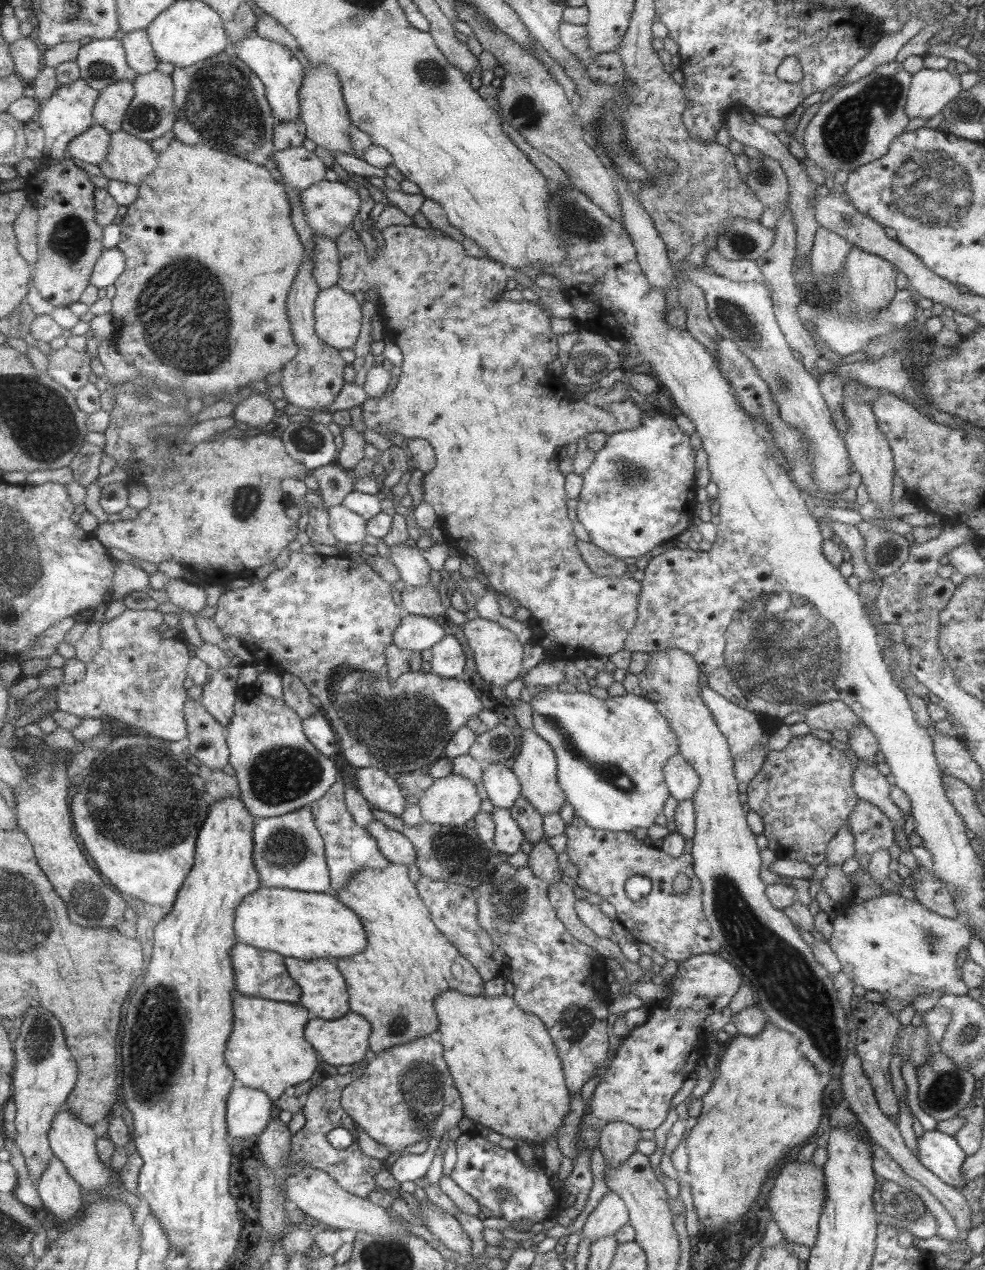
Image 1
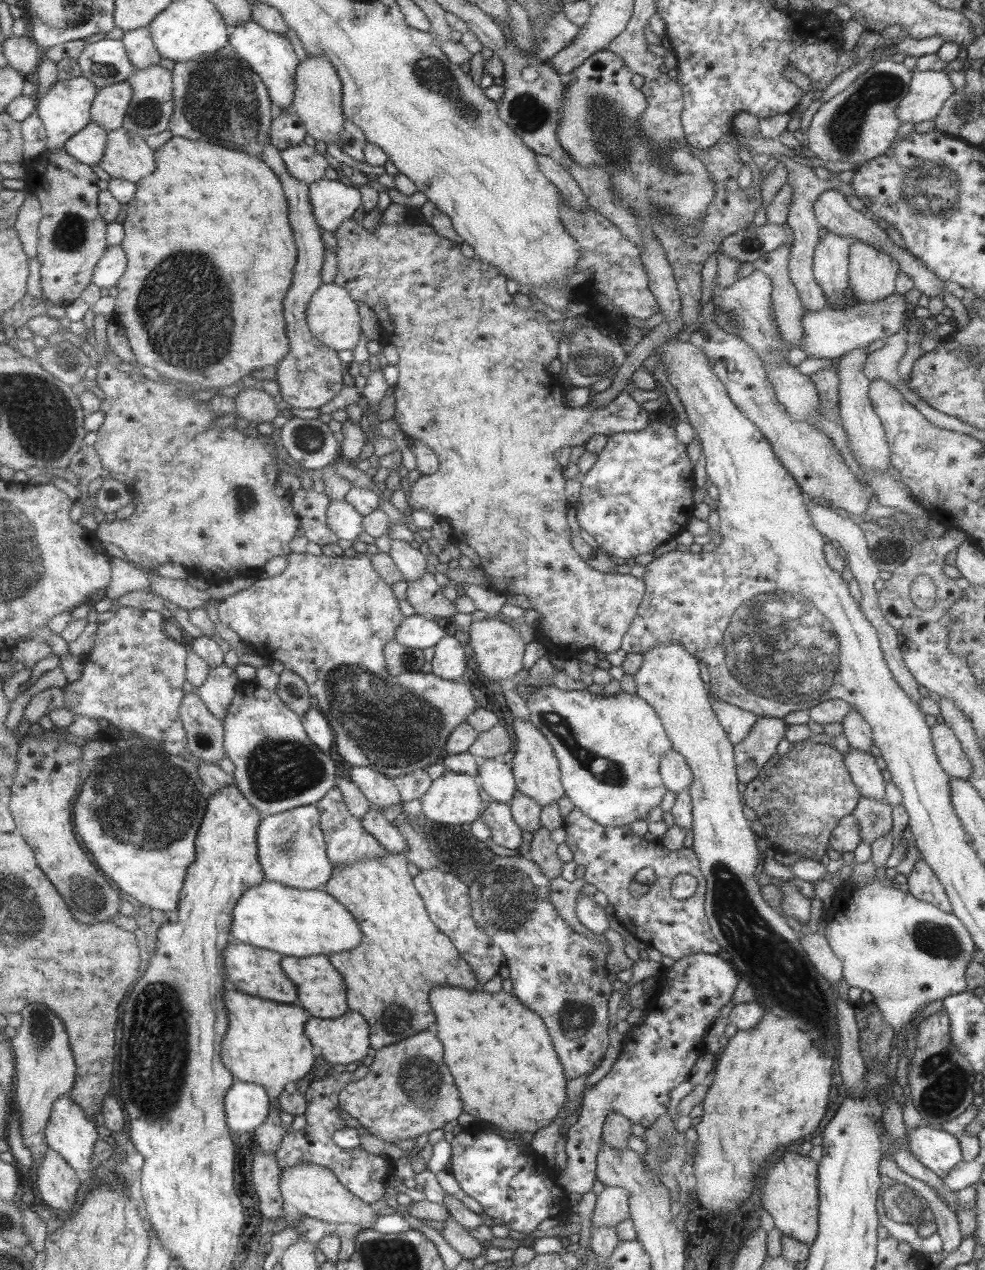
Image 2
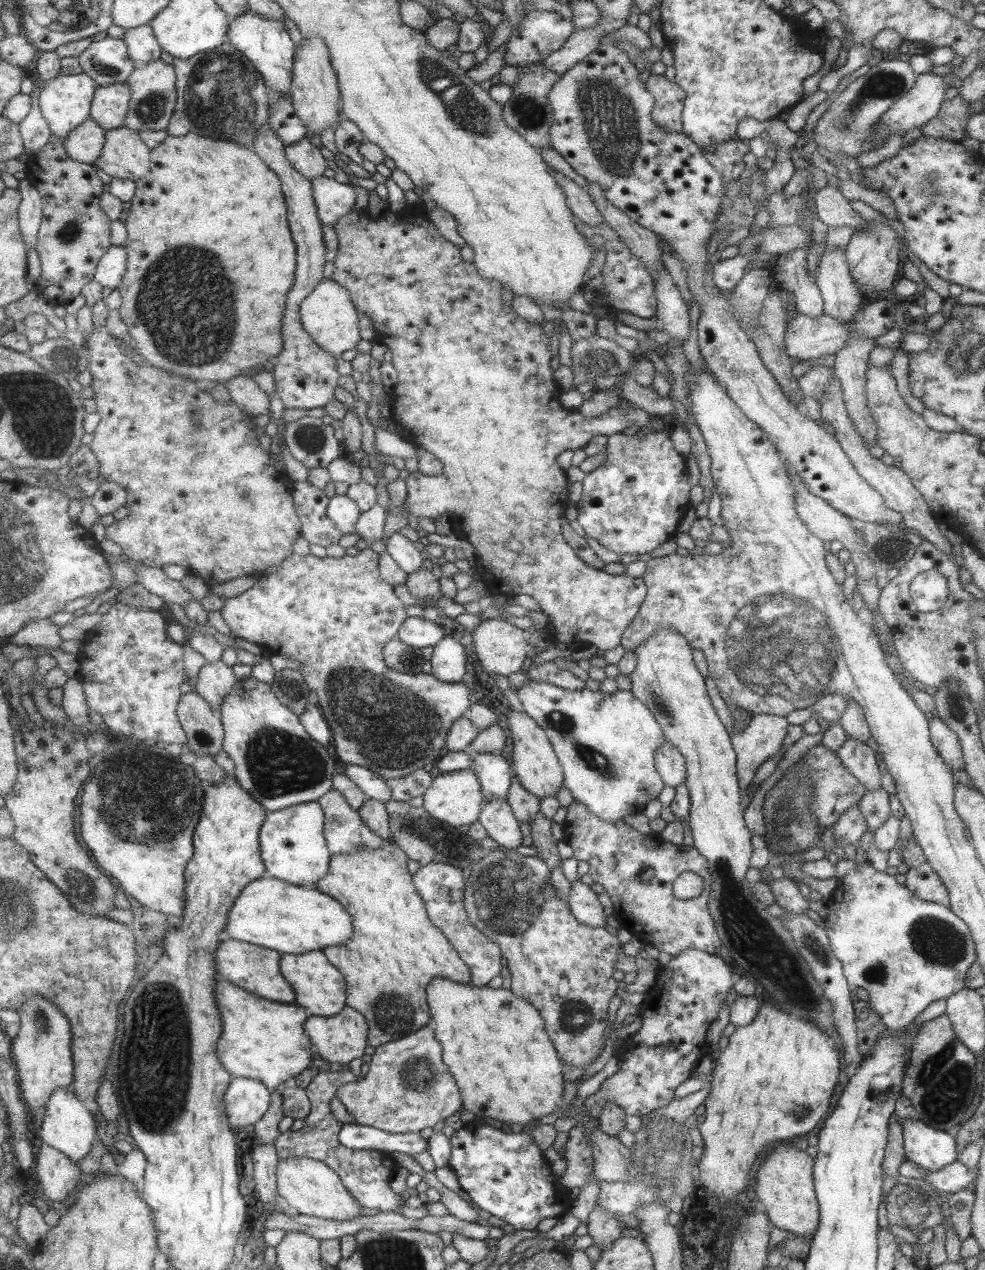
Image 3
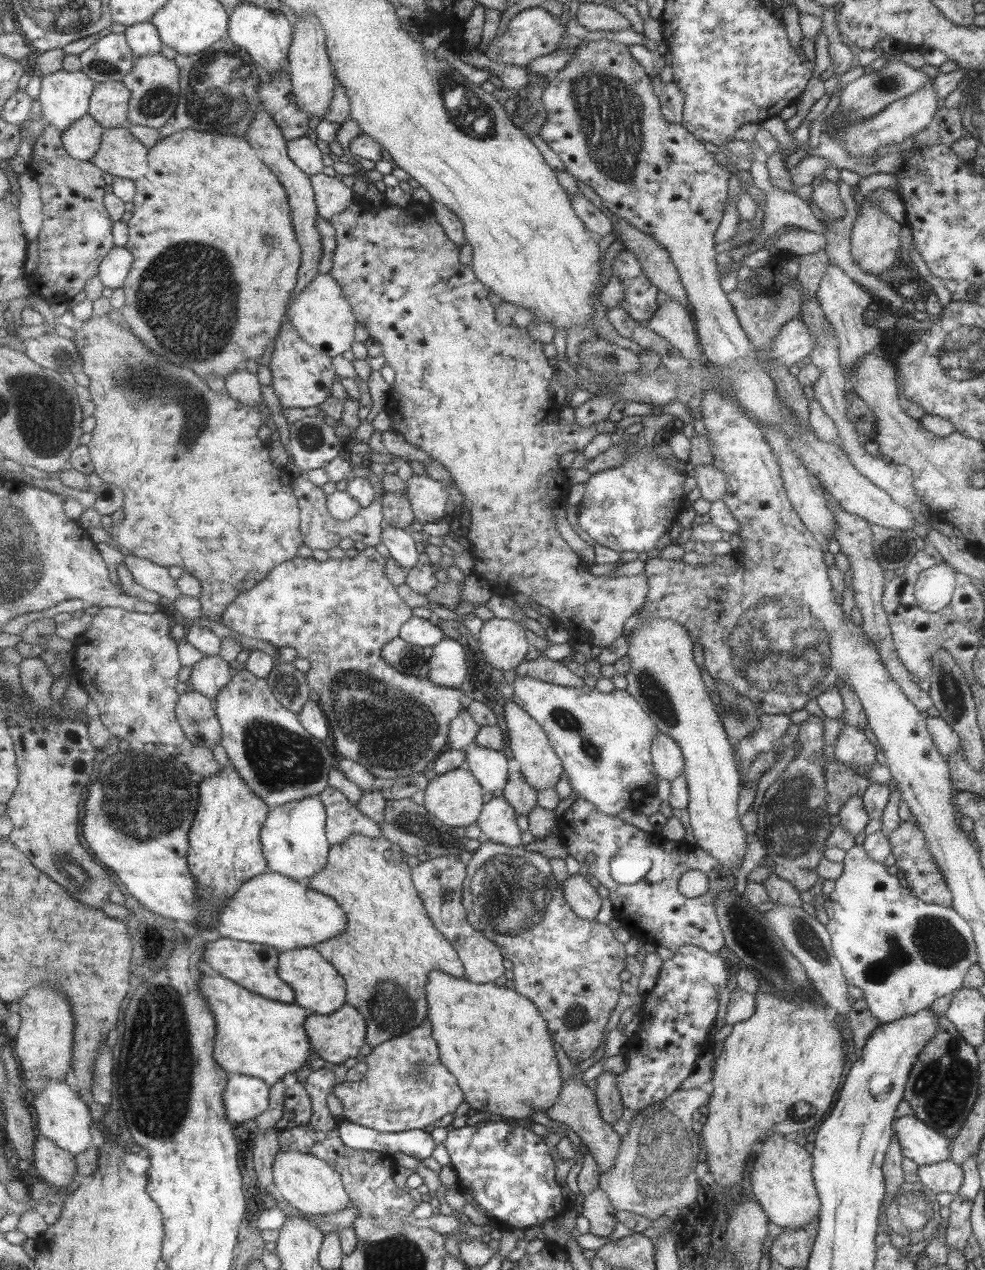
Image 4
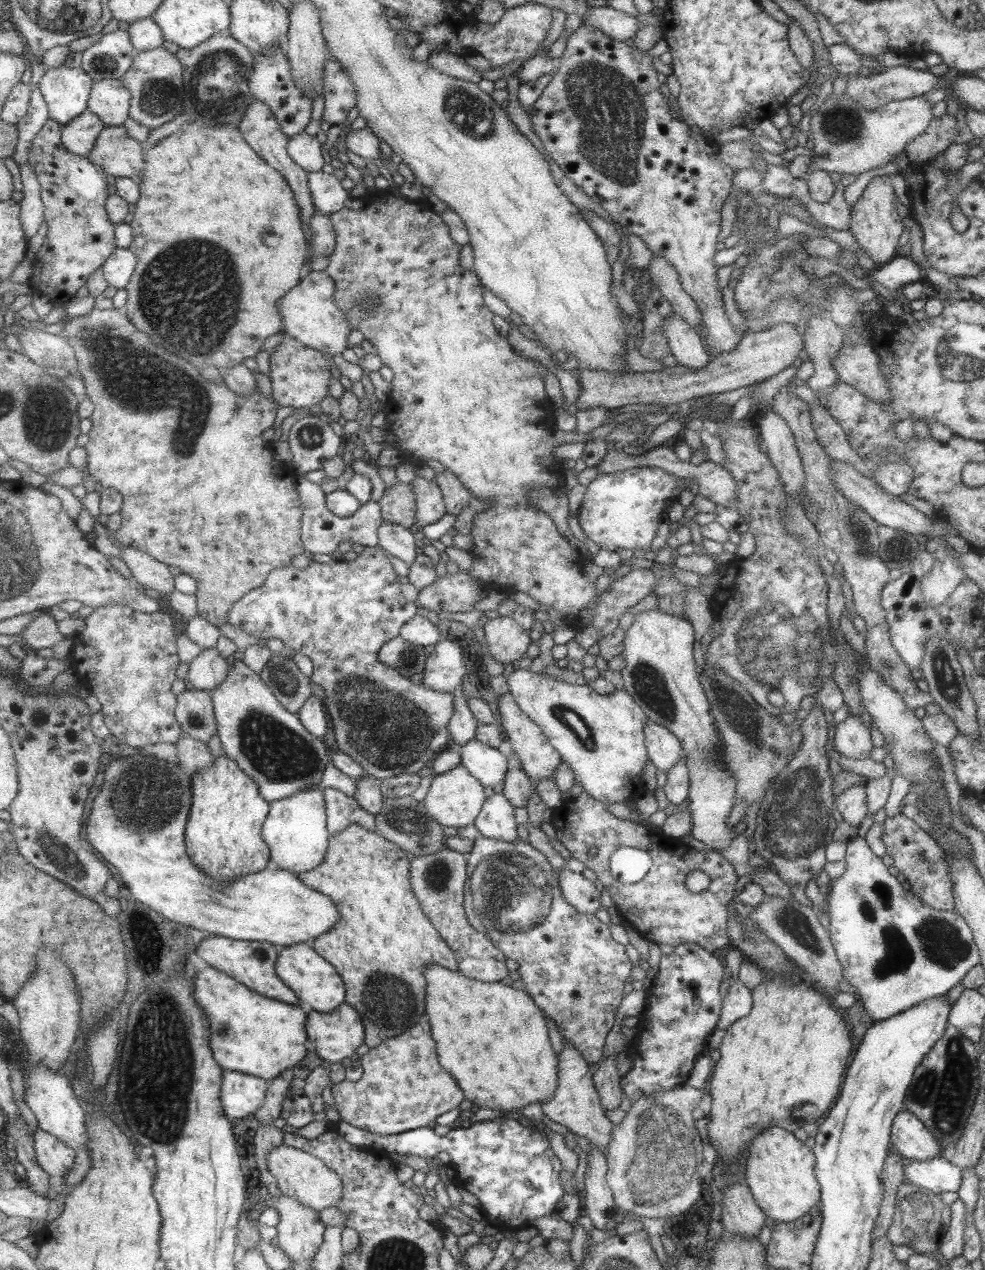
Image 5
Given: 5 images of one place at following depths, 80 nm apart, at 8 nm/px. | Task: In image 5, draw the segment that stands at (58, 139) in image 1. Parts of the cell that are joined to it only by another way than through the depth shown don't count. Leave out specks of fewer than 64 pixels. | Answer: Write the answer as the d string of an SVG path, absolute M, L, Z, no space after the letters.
M62 66L61 68L53 68L45 72L39 85L49 107L50 119L57 121L61 125L66 125L81 117L88 110L94 83L93 77L89 76L89 73L85 72L82 66Z

